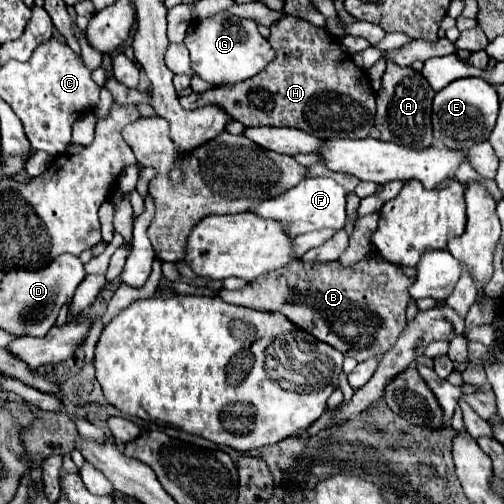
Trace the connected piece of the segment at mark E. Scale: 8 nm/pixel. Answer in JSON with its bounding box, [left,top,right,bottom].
[433,77,499,149]

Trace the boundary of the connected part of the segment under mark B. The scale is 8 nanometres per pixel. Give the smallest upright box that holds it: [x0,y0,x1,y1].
[219,247,413,361]

